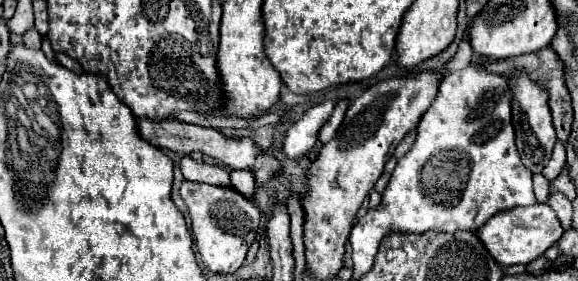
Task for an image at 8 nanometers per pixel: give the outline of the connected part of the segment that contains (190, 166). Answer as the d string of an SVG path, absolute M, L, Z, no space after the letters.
M190 156L182 158L182 174L188 180L230 186L230 174L226 172L226 168L220 168L216 164L206 164L206 162L194 162Z

